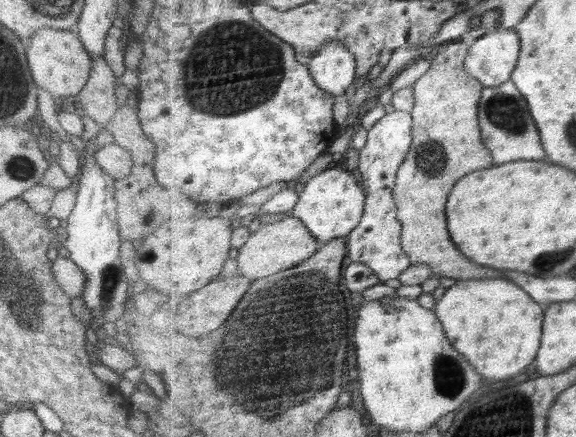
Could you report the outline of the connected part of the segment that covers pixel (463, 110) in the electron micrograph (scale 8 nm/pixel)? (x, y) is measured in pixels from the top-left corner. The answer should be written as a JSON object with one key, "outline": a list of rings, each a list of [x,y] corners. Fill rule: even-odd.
{"outline":[[[467,36],[450,42],[443,52],[436,51],[429,72],[414,84],[415,144],[401,166],[396,194],[398,217],[403,221],[404,250],[411,256],[413,265],[427,264],[438,277],[461,280],[505,276],[503,270],[481,266],[467,258],[453,242],[447,218],[447,202],[457,182],[471,172],[496,165],[492,150],[484,143],[484,128],[480,120],[481,97],[486,86],[465,70],[473,43],[475,39]]]}

